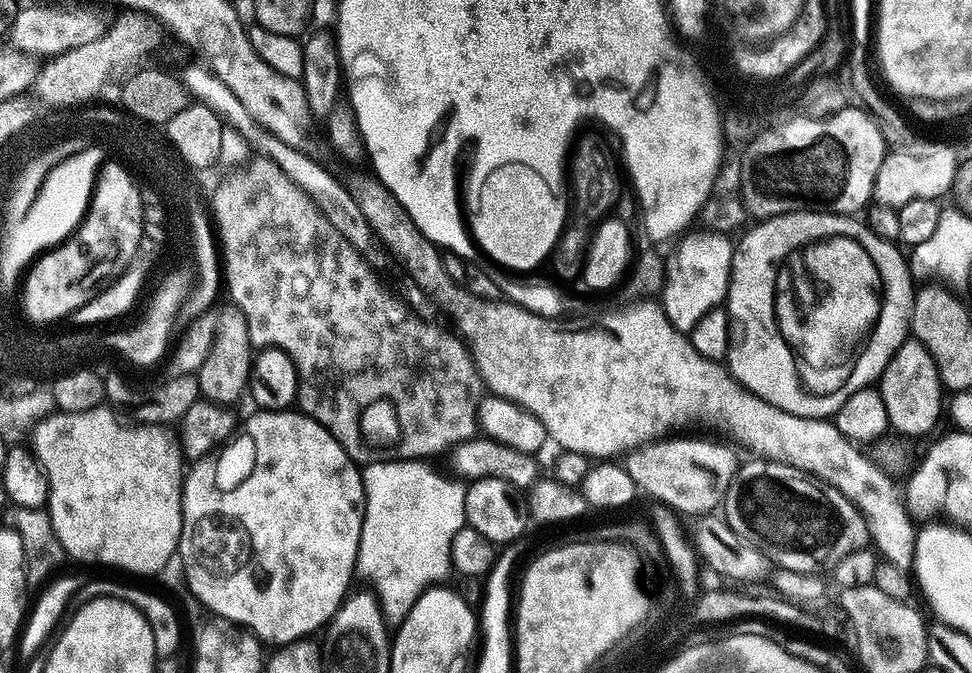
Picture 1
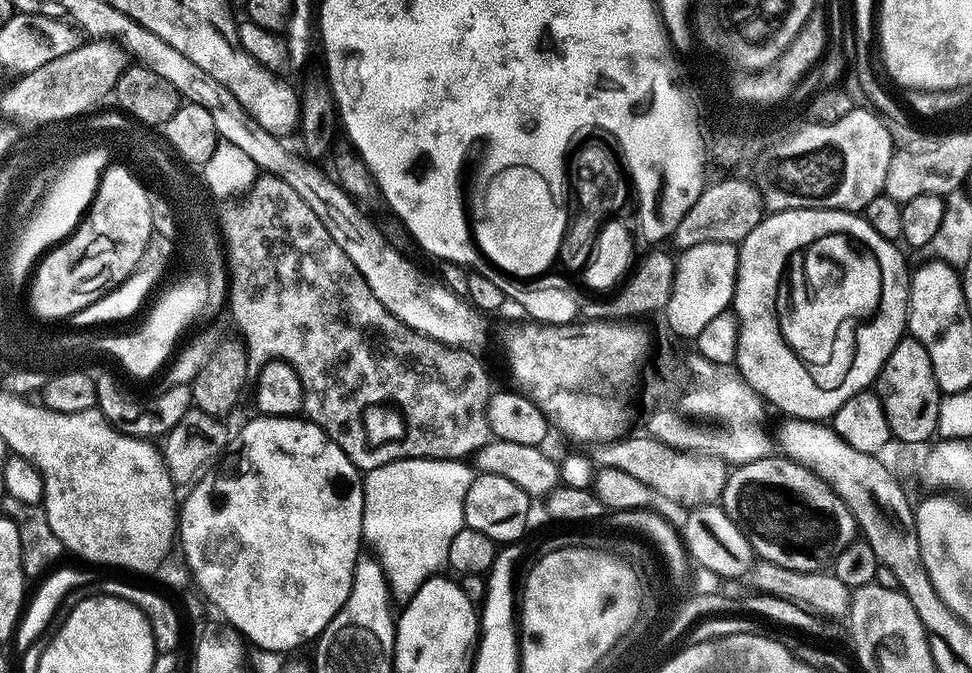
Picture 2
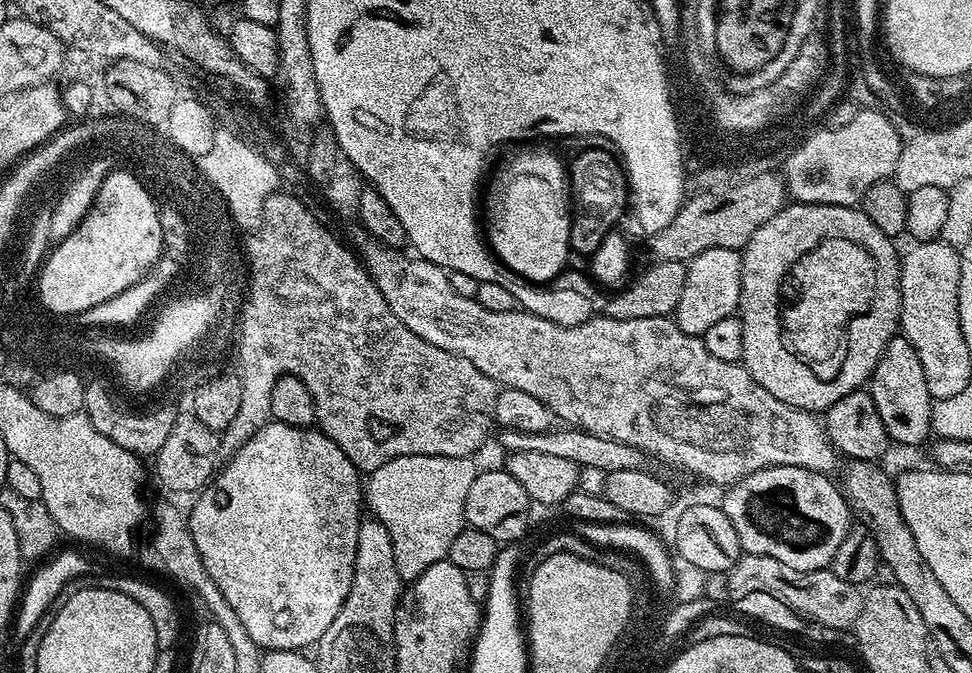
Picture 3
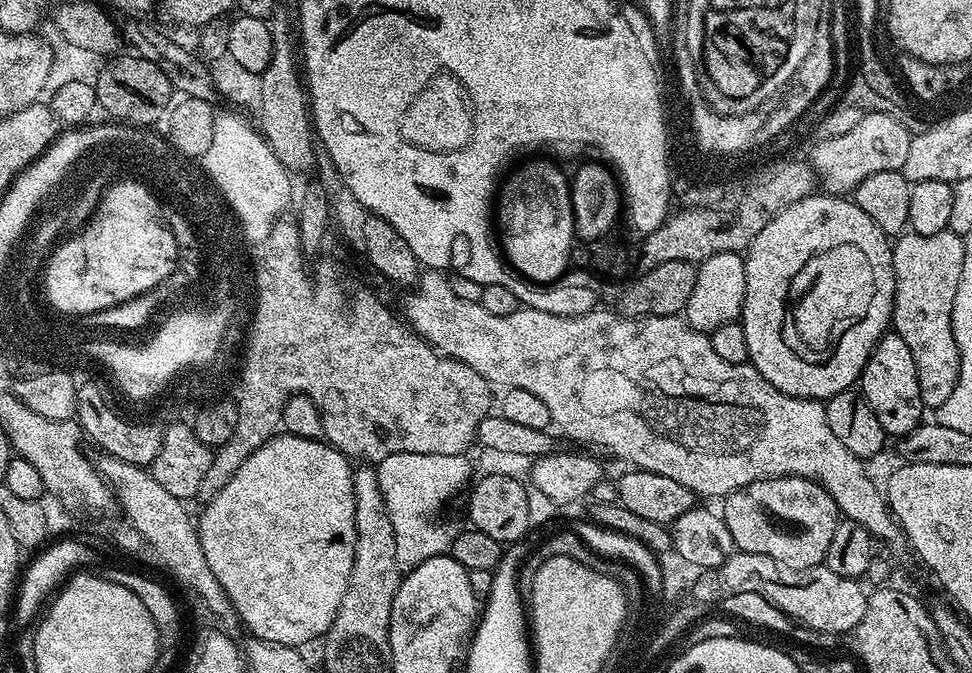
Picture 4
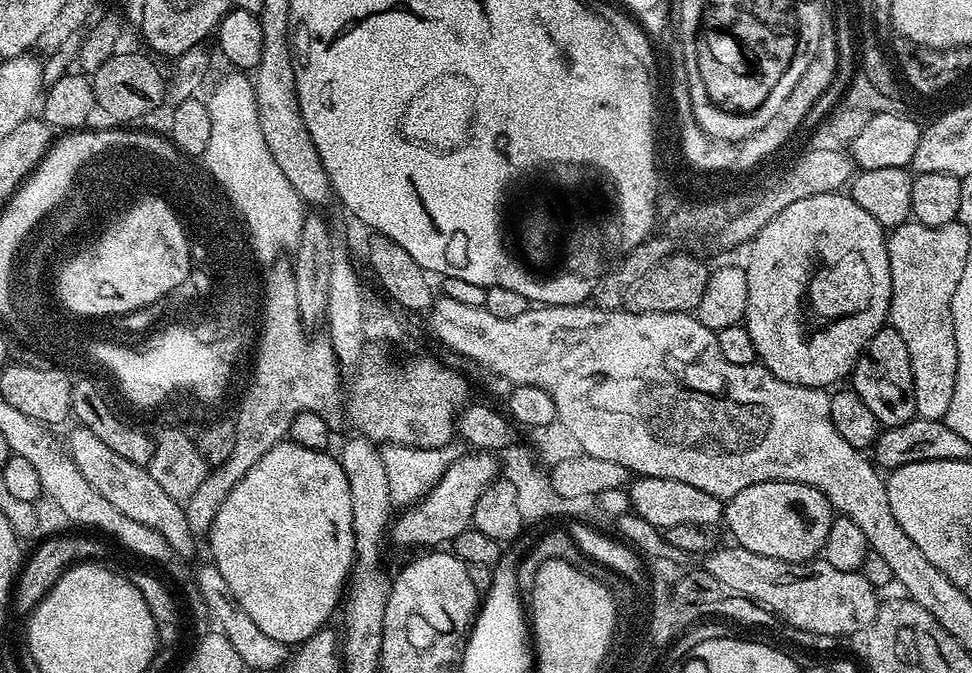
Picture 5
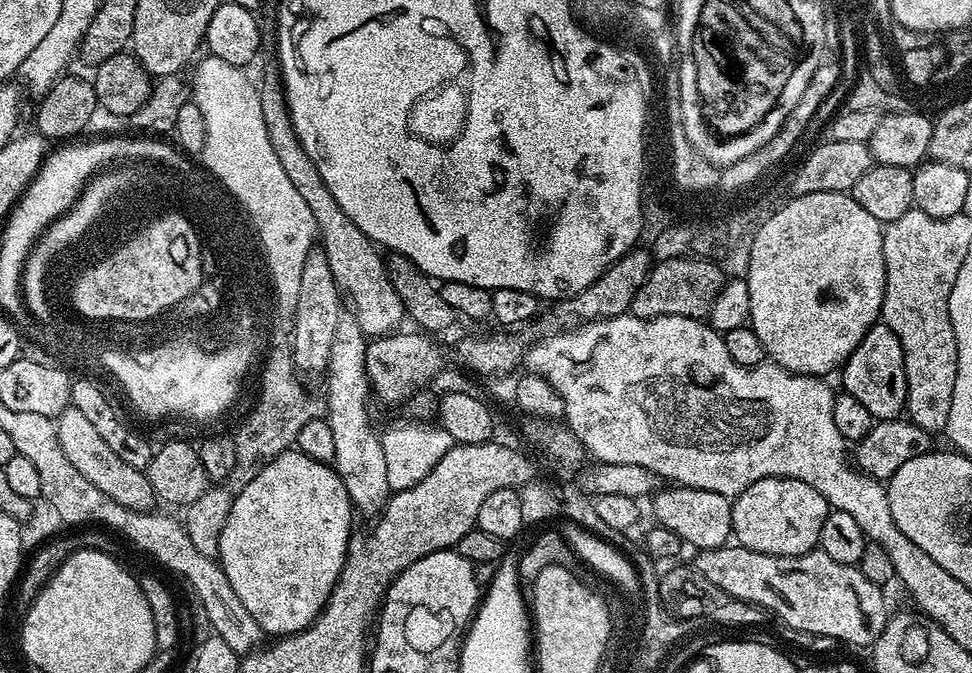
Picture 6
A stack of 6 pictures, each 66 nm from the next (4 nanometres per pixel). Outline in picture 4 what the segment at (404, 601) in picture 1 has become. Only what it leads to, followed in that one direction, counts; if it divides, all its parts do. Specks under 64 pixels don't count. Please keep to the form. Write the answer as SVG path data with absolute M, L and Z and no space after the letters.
M390 454L390 458L375 465L378 486L394 526L396 561L401 570L416 568L451 549L453 533L436 532L436 515L464 483L469 483L472 464L468 459L467 455L458 454Z

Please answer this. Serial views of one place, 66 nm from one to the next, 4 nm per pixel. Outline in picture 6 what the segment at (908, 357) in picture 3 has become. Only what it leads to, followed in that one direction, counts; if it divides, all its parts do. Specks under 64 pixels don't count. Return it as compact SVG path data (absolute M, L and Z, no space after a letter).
M883 322L872 325L870 330L854 346L852 353L842 365L844 372L843 391L850 393L866 410L870 410L873 421L894 420L905 411L906 402L906 362L902 354L902 342L898 342L898 334L890 330Z

